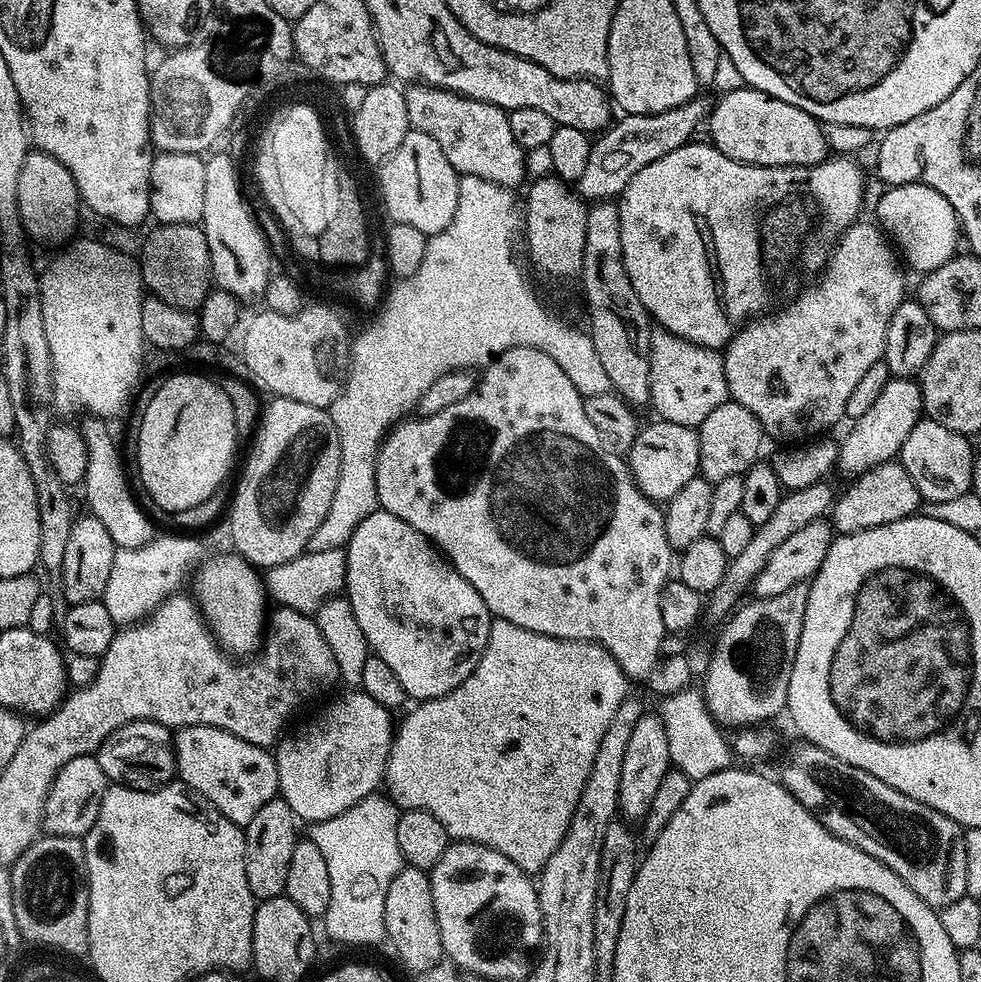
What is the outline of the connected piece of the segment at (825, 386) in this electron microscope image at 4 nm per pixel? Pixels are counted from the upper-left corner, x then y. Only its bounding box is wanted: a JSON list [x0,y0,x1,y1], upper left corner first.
[722,222,906,442]

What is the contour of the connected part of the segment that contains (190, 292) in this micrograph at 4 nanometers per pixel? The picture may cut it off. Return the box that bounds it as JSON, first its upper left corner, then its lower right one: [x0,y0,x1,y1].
[142,224,213,310]

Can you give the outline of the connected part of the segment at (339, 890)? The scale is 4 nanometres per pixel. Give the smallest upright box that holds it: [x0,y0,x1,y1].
[310,794,402,948]

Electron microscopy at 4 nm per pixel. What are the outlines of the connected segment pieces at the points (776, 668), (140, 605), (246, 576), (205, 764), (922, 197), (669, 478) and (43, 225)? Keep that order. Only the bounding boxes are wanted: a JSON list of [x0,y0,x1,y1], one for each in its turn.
[[703,584,808,730],[103,535,205,626],[194,554,266,657],[174,726,280,826],[875,190,962,274],[626,419,700,502],[18,150,82,241]]

